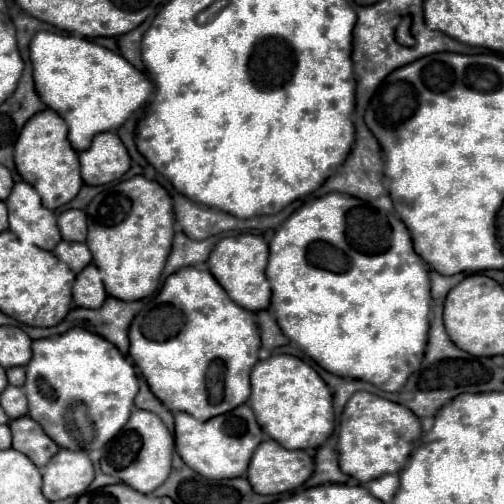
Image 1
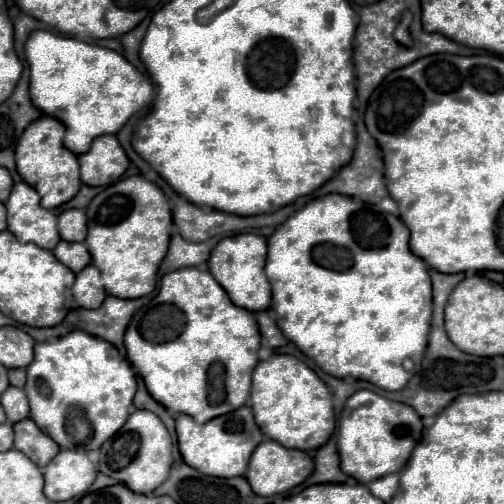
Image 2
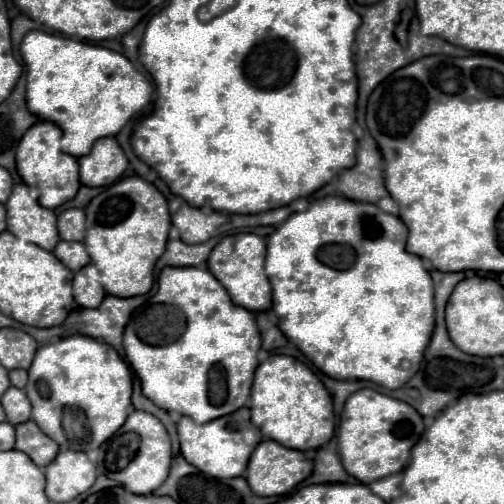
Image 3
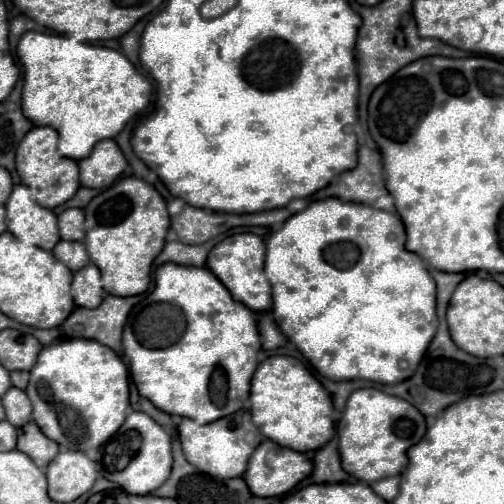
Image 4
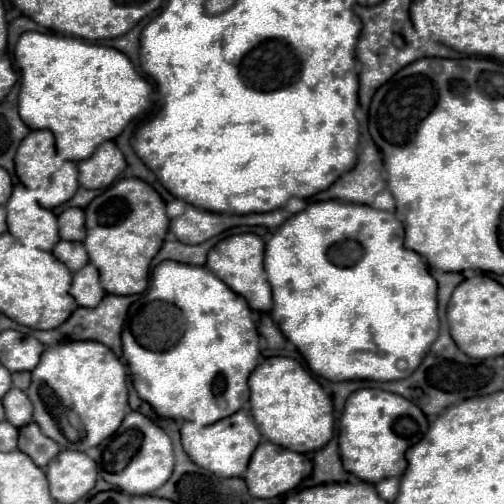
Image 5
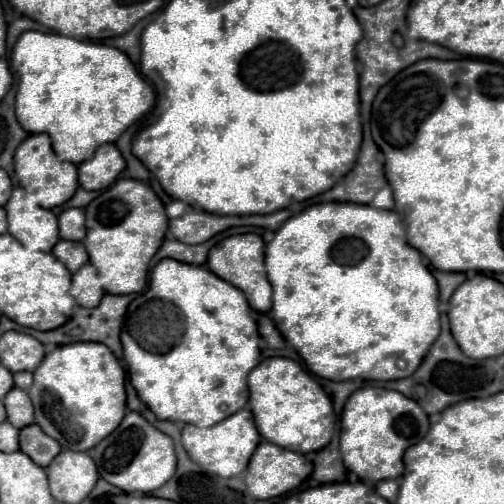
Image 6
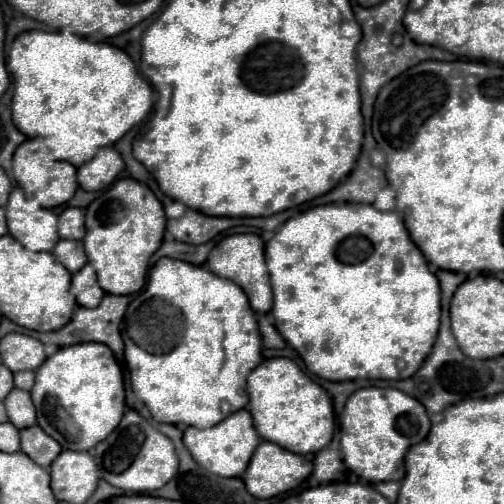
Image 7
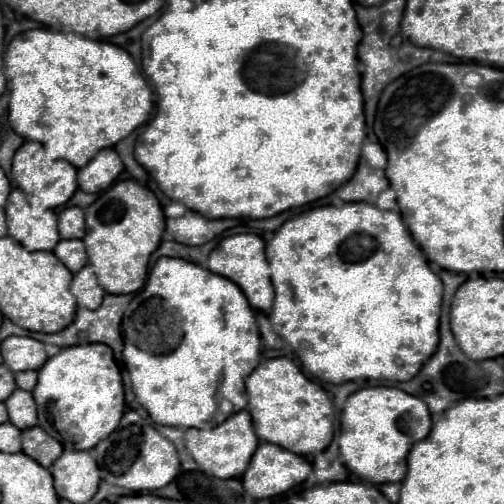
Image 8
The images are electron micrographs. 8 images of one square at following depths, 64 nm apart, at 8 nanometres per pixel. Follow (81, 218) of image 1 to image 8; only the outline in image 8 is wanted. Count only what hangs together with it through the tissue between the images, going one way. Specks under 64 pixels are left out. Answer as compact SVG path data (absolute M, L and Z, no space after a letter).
M70 206L60 212L58 232L62 238L84 238L86 224L84 224L84 212L78 206Z

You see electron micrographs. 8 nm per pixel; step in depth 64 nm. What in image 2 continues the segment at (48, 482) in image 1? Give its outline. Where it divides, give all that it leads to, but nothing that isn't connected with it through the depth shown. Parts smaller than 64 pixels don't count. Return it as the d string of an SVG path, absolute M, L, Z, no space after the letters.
M60 450L54 460L44 466L44 494L52 502L70 500L86 494L97 476L97 469L88 460L88 451Z

